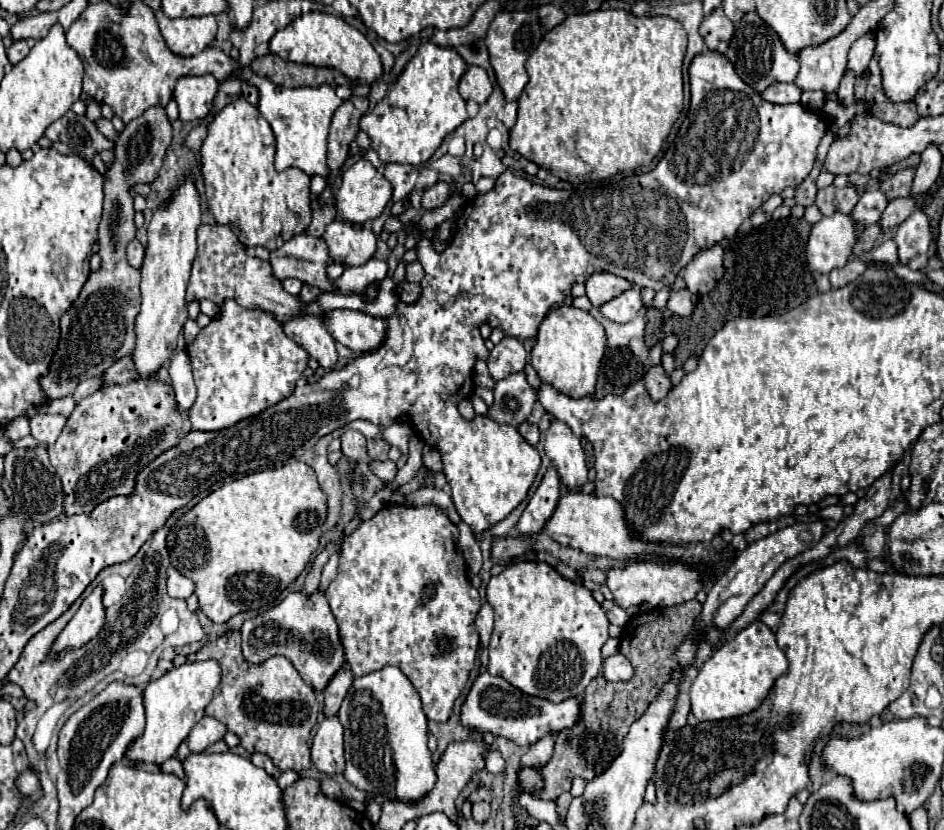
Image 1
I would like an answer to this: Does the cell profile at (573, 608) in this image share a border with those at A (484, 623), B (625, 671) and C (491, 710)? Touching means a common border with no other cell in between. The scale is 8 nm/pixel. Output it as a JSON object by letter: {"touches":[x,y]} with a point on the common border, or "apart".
{"A":{"touches":[493,622]},"B":{"touches":[600,666]},"C":{"touches":[525,692]}}

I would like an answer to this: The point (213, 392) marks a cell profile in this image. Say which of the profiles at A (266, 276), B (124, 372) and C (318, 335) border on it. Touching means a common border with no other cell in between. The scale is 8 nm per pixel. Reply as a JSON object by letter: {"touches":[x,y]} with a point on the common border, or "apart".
{"A":{"touches":[252,309]},"B":"apart","C":{"touches":[293,341]}}

